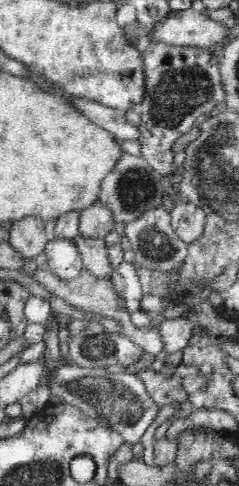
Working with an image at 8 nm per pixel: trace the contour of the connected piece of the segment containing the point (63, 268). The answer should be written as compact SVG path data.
M71 239L49 240L44 253L48 257L48 269L63 283L71 283L84 269L81 254Z

